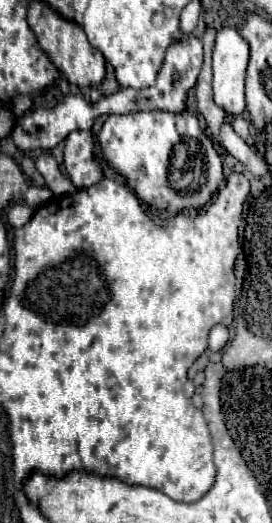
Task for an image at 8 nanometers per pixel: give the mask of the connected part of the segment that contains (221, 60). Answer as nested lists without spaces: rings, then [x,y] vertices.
[[[223,27],[217,33],[213,47],[213,93],[215,103],[221,105],[227,115],[241,115],[245,109],[245,69],[249,63],[249,45],[233,27]]]

